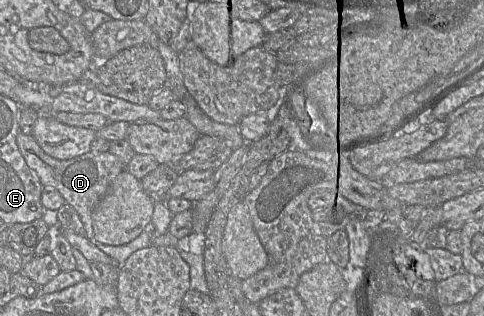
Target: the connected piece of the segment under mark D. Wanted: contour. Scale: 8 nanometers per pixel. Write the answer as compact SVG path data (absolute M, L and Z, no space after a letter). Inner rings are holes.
M21 131L17 134L16 143L26 164L37 174L41 184L52 186L60 192L65 201L78 212L85 228L85 236L89 240L95 239L92 212L113 180L126 170L127 165L109 151L89 151L71 159L59 160L47 155L32 135L25 135Z

